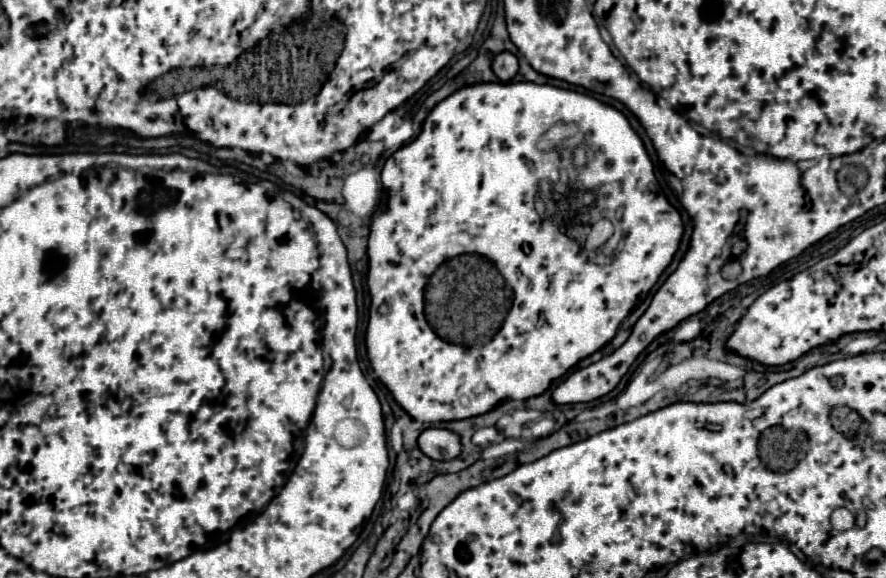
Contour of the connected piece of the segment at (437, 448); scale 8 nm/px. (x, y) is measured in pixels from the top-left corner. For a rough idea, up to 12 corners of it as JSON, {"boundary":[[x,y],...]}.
{"boundary":[[427,428],[419,448],[433,460],[461,454],[461,438],[447,428]]}

